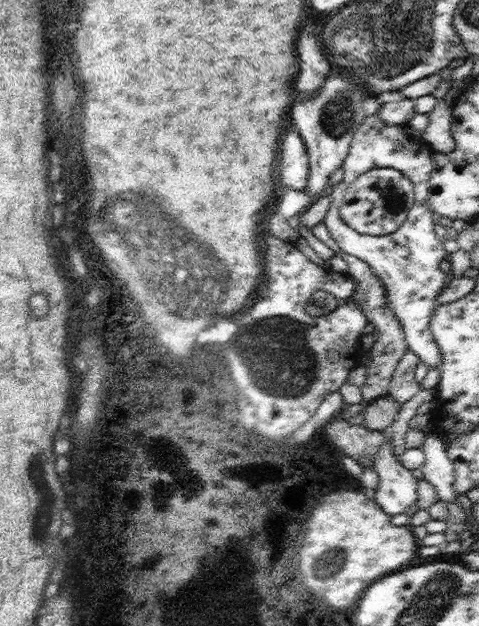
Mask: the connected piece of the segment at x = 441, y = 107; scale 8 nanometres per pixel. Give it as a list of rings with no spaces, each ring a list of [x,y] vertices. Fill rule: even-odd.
[[[446,97],[436,99],[436,105],[432,107],[430,113],[426,113],[428,125],[420,133],[422,141],[428,143],[428,147],[434,153],[452,153],[456,143],[454,137],[450,135],[452,129],[452,107],[446,101]]]

